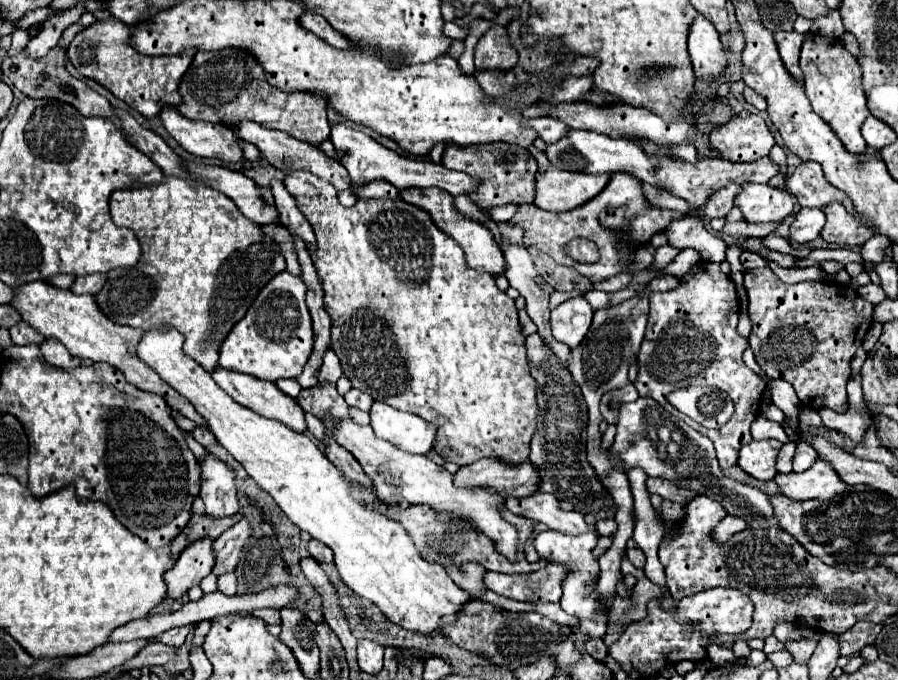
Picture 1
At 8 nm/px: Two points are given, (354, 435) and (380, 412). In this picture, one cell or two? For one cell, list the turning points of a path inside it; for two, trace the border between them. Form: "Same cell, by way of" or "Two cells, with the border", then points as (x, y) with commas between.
Two cells, with the border (370, 425), (373, 427), (375, 434), (379, 438), (391, 442), (391, 444), (394, 444), (395, 446), (402, 448), (404, 451), (413, 454), (427, 455)

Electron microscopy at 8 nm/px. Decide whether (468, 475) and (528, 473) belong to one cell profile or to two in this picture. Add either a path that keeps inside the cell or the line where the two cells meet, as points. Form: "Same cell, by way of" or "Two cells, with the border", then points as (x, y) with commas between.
Same cell, by way of (514, 481)

